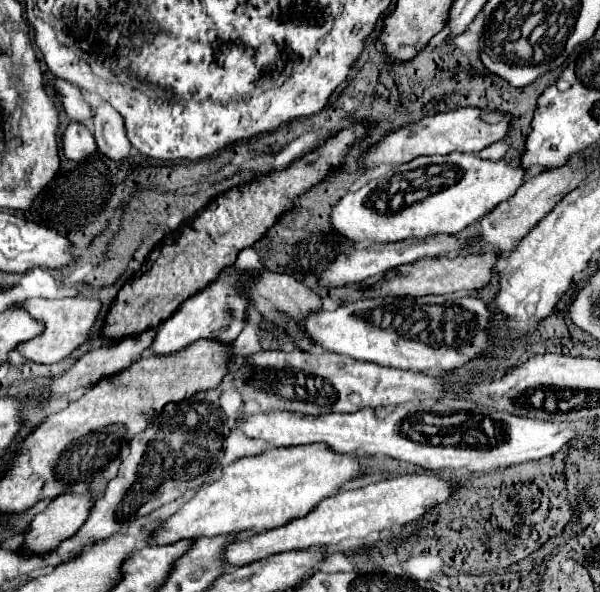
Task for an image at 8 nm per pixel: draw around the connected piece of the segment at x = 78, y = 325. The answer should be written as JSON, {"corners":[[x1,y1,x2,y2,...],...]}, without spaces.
{"corners":[[28,299,22,303,22,307,38,321,44,321,46,331,32,339,26,341,18,347,18,353,22,353,26,359,34,361,34,363,58,363,62,359,66,359,72,351,76,351,82,343,86,343,90,339,90,333,96,325,96,319,100,315,102,303,98,299]]}

